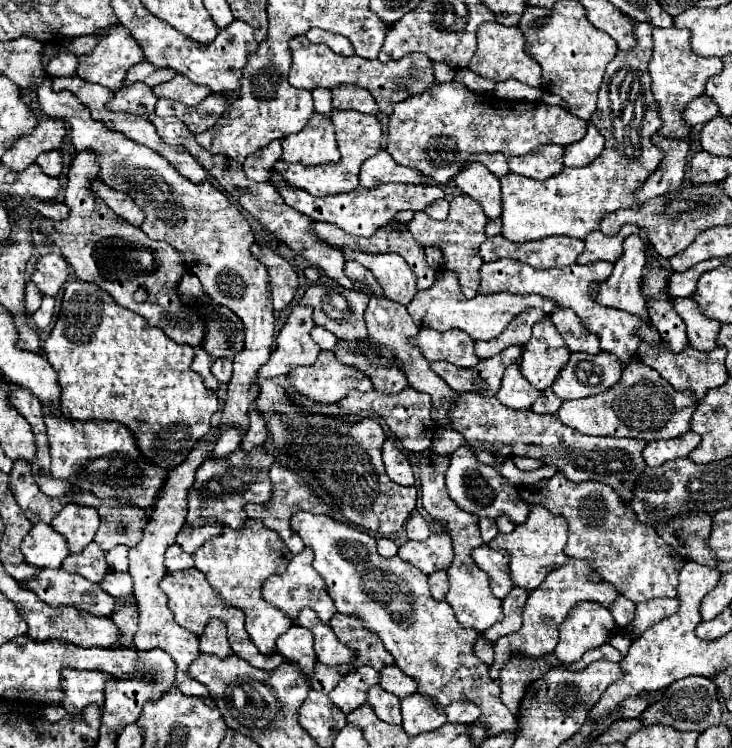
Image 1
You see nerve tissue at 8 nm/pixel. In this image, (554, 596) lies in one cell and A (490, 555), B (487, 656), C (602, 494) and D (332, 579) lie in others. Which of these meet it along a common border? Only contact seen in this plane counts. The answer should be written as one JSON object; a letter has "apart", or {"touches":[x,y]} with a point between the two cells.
{"A":"apart","B":{"touches":[493,654]},"C":{"touches":[585,560]},"D":{"touches":[489,675]}}

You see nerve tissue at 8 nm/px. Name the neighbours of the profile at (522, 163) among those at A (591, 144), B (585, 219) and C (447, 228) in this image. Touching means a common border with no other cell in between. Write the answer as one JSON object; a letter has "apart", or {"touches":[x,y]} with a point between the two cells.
{"A":{"touches":[563,156]},"B":{"touches":[536,179]},"C":"apart"}

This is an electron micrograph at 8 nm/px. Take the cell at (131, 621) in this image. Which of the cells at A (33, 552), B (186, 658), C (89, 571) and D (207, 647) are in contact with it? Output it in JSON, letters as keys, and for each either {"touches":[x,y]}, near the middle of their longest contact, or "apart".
{"A":"apart","B":{"touches":[137,623]},"C":"apart","D":"apart"}

